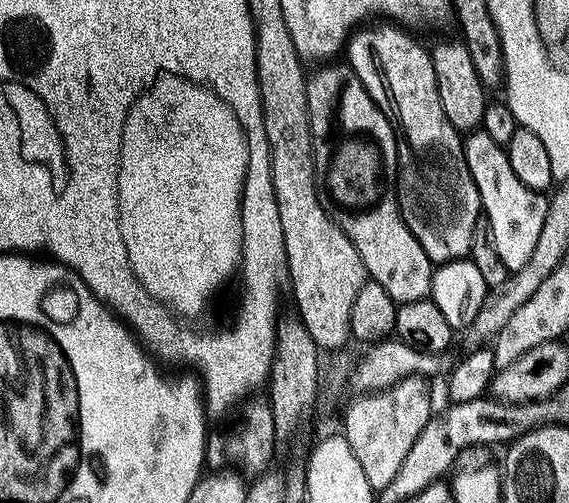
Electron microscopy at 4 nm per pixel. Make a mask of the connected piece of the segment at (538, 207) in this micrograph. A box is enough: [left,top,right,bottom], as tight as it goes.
[464,130,550,273]

